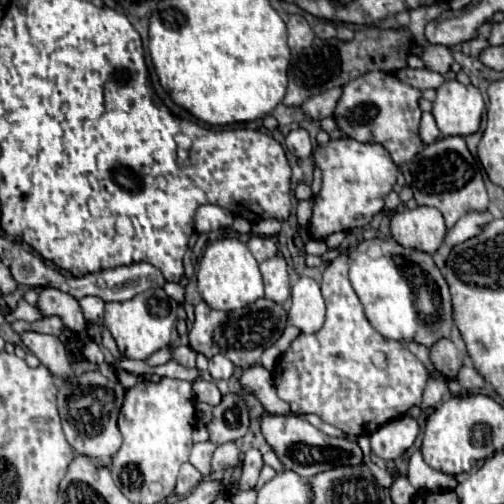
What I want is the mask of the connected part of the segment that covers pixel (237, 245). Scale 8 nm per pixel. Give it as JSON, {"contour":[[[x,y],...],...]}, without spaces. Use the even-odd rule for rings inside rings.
{"contour":[[[221,238],[211,242],[203,258],[199,262],[199,272],[197,272],[197,288],[201,298],[215,310],[237,310],[245,308],[247,304],[253,304],[255,300],[263,298],[263,280],[261,272],[257,266],[257,260],[245,246],[245,242],[237,238]]]}

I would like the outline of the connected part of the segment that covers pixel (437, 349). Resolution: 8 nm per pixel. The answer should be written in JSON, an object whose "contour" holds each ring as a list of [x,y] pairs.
{"contour":[[[441,340],[431,348],[431,360],[447,380],[453,380],[463,366],[463,352],[459,352],[451,340]]]}

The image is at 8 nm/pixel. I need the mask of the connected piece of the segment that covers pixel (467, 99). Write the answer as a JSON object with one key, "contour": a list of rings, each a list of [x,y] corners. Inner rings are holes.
{"contour":[[[449,80],[437,88],[437,98],[433,100],[433,116],[435,116],[435,122],[443,136],[475,134],[481,126],[483,110],[485,110],[483,96],[481,96],[479,88],[475,88],[473,84],[461,84],[457,80]]]}

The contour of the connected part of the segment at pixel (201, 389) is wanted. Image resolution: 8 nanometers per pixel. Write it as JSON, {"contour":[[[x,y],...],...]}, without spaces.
{"contour":[[[205,380],[193,382],[193,392],[195,392],[197,400],[207,402],[211,406],[217,406],[221,402],[221,392],[219,392],[215,382],[205,382]]]}

